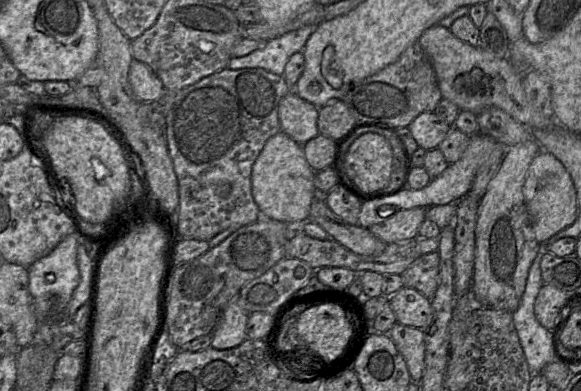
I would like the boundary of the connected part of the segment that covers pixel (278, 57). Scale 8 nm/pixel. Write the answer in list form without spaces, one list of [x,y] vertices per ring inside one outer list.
[[[303,26],[263,43],[259,49],[246,56],[231,57],[227,68],[231,70],[263,68],[283,76],[287,61],[293,54],[303,51],[314,27]]]

